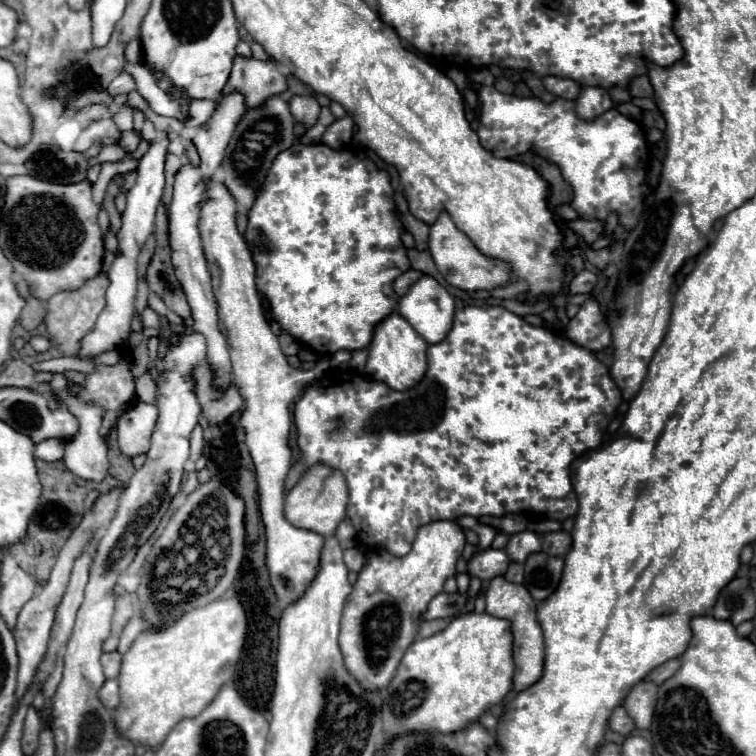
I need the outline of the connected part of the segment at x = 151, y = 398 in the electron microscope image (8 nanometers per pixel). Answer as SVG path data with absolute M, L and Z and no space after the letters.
M147 371L145 375L141 375L137 379L137 399L145 401L145 403L155 403L155 395L157 395L157 379Z

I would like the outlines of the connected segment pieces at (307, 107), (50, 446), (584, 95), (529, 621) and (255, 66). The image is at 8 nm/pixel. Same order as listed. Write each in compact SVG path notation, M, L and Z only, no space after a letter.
M297 95L297 97L293 97L289 101L289 105L291 105L291 113L293 113L295 121L303 123L305 127L315 125L321 107L319 107L319 103L317 103L317 99L313 95Z
M45 439L35 445L35 457L43 461L59 461L65 451L65 439Z
M583 87L581 95L577 97L577 113L583 119L595 119L599 113L605 113L611 107L613 101L605 87Z
M497 575L489 581L487 587L487 613L495 613L495 617L507 617L513 629L513 661L515 661L515 691L523 691L539 681L543 673L543 631L535 617L537 605L533 597L527 593L525 585L517 585L507 581L503 575Z
M235 55L233 69L223 87L223 95L241 93L245 97L245 107L255 109L263 105L269 97L279 95L287 89L287 77L279 71L273 59L261 61L255 57Z

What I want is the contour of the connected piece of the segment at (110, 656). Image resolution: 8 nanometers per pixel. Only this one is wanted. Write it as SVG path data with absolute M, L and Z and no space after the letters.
M115 651L115 653L103 653L101 657L101 665L103 665L103 671L105 671L105 677L107 679L113 679L119 675L119 667L121 667L121 655Z

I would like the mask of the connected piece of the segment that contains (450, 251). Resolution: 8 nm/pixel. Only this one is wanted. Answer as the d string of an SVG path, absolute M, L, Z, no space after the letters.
M445 211L439 215L437 223L431 227L429 253L431 253L437 269L445 277L445 281L453 287L459 287L465 291L483 291L483 289L491 291L493 287L501 287L501 285L507 285L511 281L511 273L513 273L511 265L507 261L491 259L491 257L483 255L471 243L471 239L455 227L455 223L451 221L451 217Z

